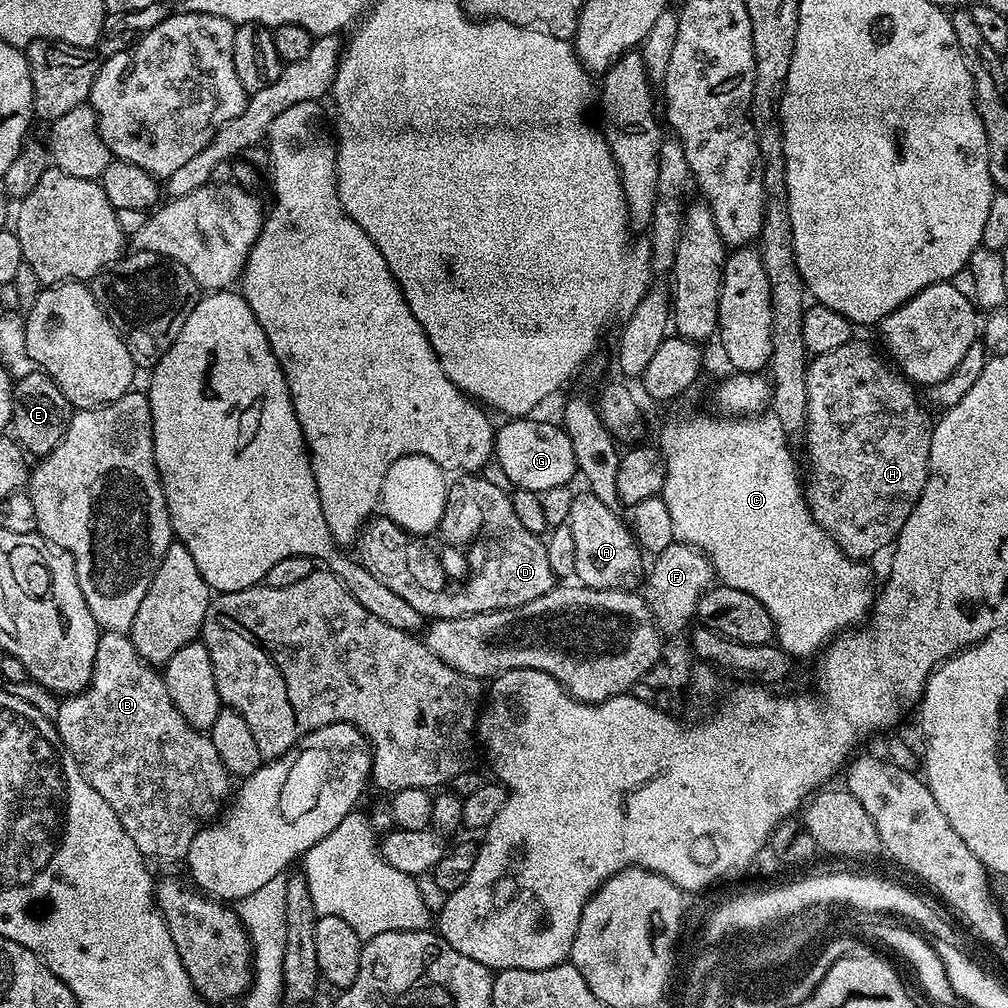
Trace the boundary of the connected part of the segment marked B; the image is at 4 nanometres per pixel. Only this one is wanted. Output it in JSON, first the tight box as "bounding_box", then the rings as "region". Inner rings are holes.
{"bounding_box":[54,631,233,861],"region":[[[101,631],[98,654],[94,658],[90,682],[82,691],[65,695],[60,700],[60,709],[54,717],[54,723],[65,750],[78,762],[80,773],[86,778],[86,782],[90,782],[90,786],[94,786],[94,790],[98,790],[98,794],[102,794],[102,798],[106,798],[106,802],[110,802],[110,810],[114,810],[114,814],[118,814],[118,822],[122,822],[126,834],[130,834],[130,838],[134,838],[134,846],[138,846],[138,850],[145,858],[152,859],[153,856],[156,860],[183,861],[190,850],[190,842],[194,842],[194,838],[203,828],[213,823],[221,815],[222,809],[233,791],[233,777],[229,776],[226,766],[222,766],[222,758],[218,758],[218,750],[214,750],[211,735],[207,731],[190,726],[190,722],[186,722],[186,718],[182,718],[178,706],[174,706],[174,702],[166,690],[163,675],[147,660],[141,658],[138,650],[132,644],[131,635],[123,632]]]}

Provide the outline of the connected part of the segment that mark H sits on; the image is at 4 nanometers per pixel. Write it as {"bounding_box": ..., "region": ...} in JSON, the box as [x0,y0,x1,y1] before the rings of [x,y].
{"bounding_box":[802,338,934,562],"region":[[[854,338],[846,342],[844,346],[838,346],[836,350],[813,355],[808,361],[808,367],[804,370],[806,394],[808,395],[808,418],[802,429],[802,437],[804,436],[804,444],[808,447],[808,460],[812,463],[812,477],[808,482],[806,480],[802,495],[808,503],[808,509],[812,512],[816,525],[826,530],[826,534],[848,557],[861,562],[867,561],[869,559],[867,556],[882,551],[884,547],[887,549],[899,536],[906,518],[910,518],[928,481],[928,459],[934,427],[933,421],[931,419],[928,421],[927,414],[920,409],[920,400],[916,397],[917,389],[912,381],[897,371],[879,351],[877,352],[870,345],[863,344],[860,338]]]}

